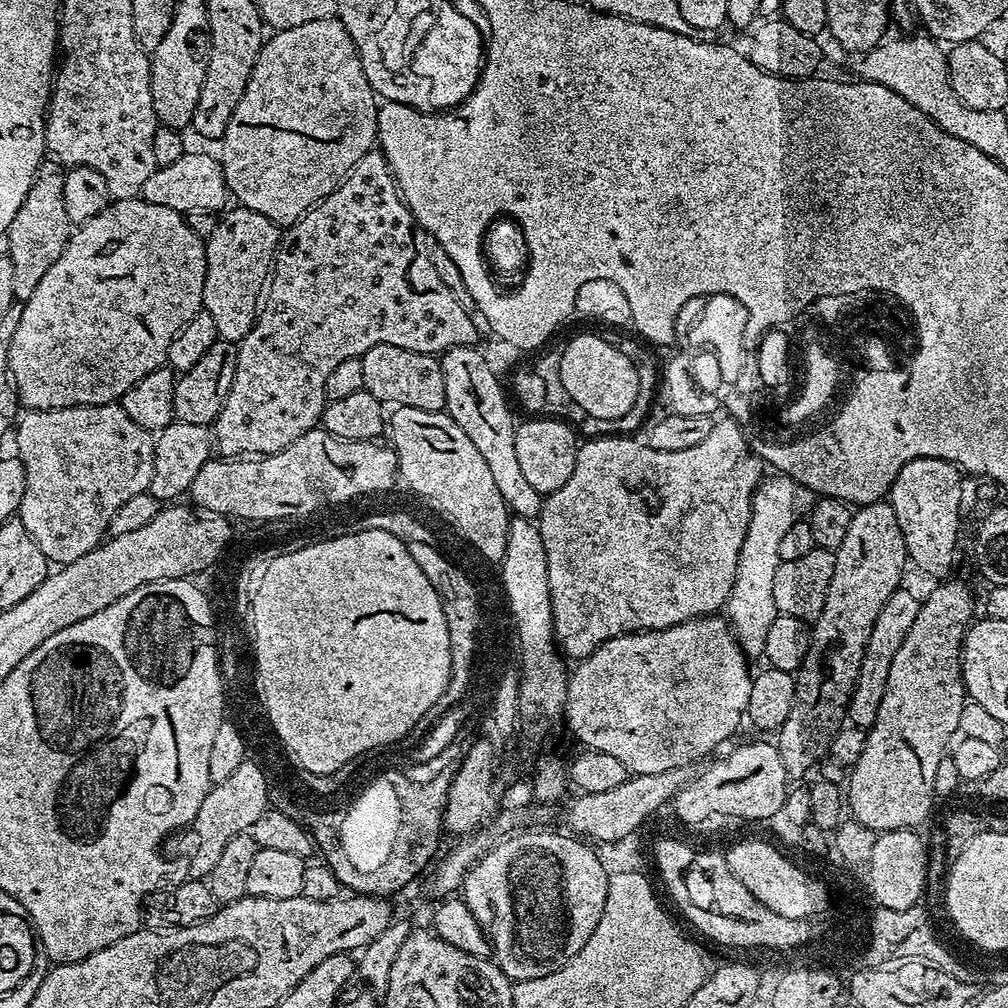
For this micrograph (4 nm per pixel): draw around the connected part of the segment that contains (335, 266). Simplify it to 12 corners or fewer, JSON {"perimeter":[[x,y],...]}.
{"perimeter":[[379,150],[283,229],[221,457],[317,427],[379,344],[477,343]]}

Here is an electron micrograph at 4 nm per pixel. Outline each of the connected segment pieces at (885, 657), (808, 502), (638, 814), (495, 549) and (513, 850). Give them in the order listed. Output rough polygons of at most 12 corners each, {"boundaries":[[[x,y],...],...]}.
{"boundaries":[[[889,597],[870,630],[846,720],[867,730],[878,718],[894,654],[921,606]],[[761,479],[723,607],[736,639],[763,645],[778,614],[778,542],[817,493]],[[671,772],[580,792],[567,831],[607,846],[673,799]],[[391,409],[399,479],[486,559],[510,513],[447,411]],[[521,830],[465,906],[513,982],[586,946],[610,875],[575,835]]]}

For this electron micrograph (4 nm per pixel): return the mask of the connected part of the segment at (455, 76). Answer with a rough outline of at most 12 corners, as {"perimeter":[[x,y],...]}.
{"perimeter":[[455,3],[424,20],[444,52],[409,38],[379,95],[451,110],[480,79],[482,28]]}

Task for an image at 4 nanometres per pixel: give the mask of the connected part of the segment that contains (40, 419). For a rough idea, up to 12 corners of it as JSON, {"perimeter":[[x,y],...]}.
{"perimeter":[[120,402],[14,425],[18,519],[56,566],[148,491],[153,433]]}

